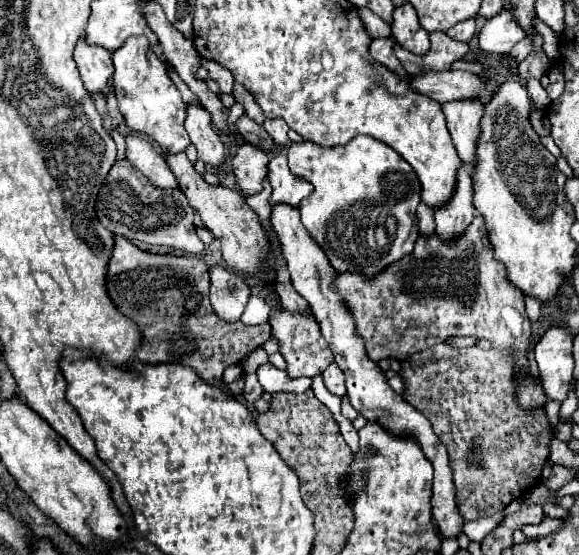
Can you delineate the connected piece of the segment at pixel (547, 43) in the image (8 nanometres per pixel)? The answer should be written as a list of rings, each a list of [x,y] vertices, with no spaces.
[[[536,17],[534,19],[534,25],[536,25],[536,30],[542,35],[543,37],[543,50],[548,58],[552,61],[557,61],[560,58],[560,51],[558,46],[558,39],[555,33],[548,27],[545,23],[540,21]]]

